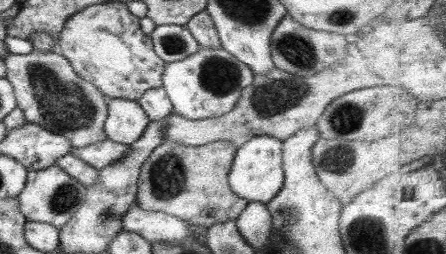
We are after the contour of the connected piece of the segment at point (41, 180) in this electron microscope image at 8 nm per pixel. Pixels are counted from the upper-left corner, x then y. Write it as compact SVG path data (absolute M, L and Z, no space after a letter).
M53 164L38 171L28 171L25 187L16 200L28 221L45 222L59 229L79 210L85 197L86 186Z

